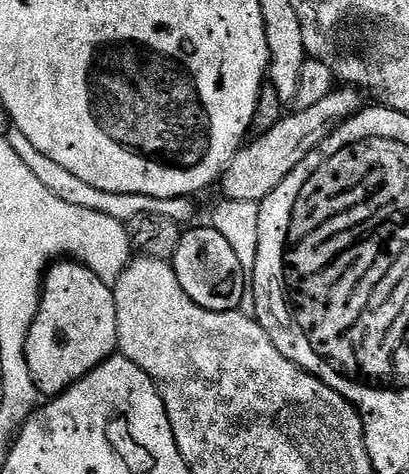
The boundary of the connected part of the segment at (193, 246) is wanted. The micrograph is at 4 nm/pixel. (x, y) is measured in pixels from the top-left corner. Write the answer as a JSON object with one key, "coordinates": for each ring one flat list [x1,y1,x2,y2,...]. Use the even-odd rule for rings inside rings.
{"coordinates":[[194,225,182,233,179,240,179,248,171,260,175,276,179,276,179,284,183,288,183,292,187,296,191,296,191,300,195,300,195,304,199,304,211,312,241,310,243,306,241,301,244,298,246,301,247,298,247,272,239,264,238,258,235,257,235,251,231,248,231,244,227,244,227,240,223,240,223,236,219,236,219,232,213,229,212,225,199,225]]}

